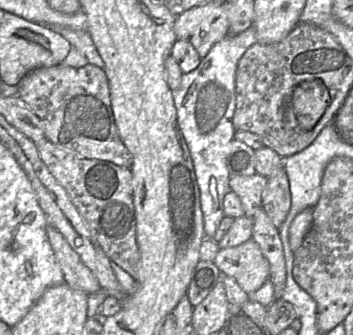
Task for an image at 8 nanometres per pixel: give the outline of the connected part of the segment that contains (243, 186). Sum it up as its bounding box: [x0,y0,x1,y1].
[229,173,267,218]

